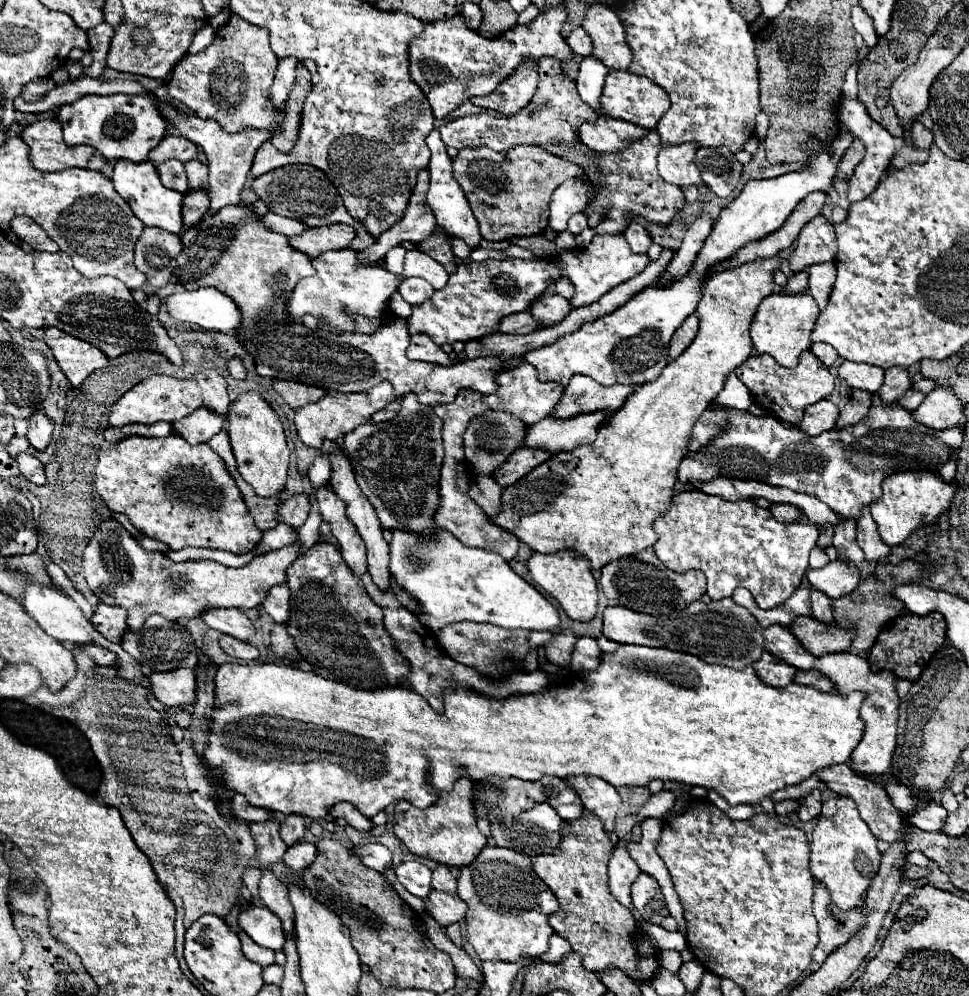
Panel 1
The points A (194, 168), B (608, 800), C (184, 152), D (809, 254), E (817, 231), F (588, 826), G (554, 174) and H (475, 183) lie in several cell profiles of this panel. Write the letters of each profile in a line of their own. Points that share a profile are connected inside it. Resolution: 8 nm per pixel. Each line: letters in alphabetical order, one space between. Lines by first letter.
A
B
C
D E
F
G H

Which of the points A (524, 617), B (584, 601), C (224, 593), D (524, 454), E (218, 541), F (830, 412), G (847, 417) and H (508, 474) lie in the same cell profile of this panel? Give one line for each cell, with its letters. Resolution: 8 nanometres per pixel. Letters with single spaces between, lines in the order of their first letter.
A
B
C
D H
E
F
G

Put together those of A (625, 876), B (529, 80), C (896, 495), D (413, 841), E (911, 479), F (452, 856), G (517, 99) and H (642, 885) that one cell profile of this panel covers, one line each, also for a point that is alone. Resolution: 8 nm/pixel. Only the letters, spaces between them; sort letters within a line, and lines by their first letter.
A
B G
C E
D F
H

